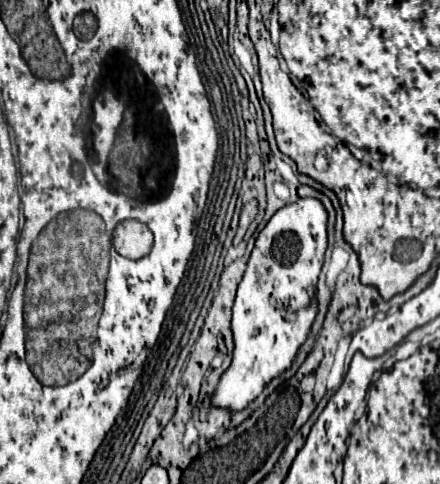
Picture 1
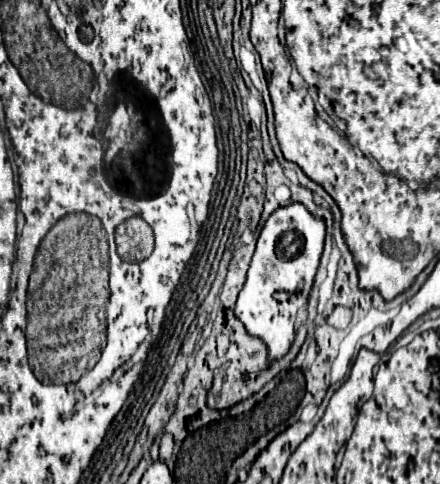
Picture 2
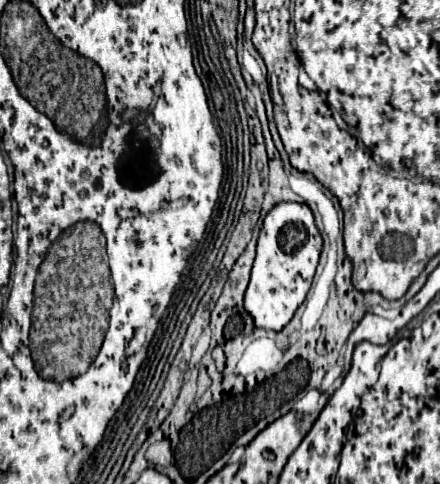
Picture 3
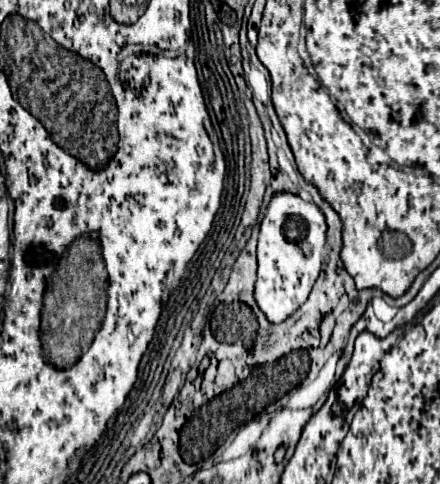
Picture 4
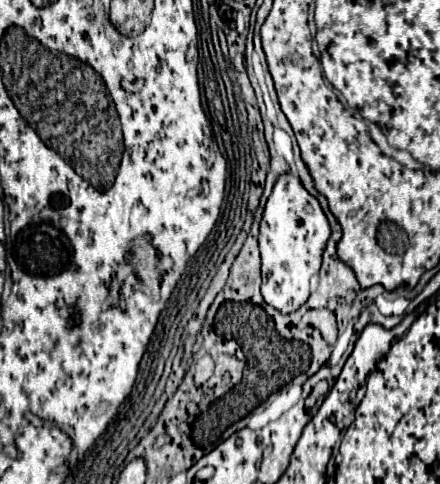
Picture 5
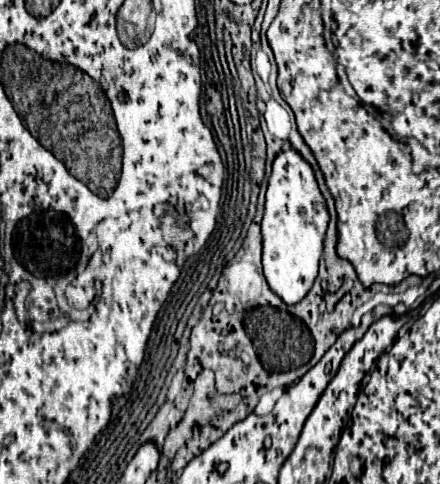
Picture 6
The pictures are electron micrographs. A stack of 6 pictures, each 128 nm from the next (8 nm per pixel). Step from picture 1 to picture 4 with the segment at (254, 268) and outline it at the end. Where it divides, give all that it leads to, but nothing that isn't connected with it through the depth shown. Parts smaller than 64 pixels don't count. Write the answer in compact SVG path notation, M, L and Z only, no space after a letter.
M290 192L270 200L258 236L258 280L254 300L272 324L284 322L308 298L320 270L326 244L326 218L316 204L304 202Z

